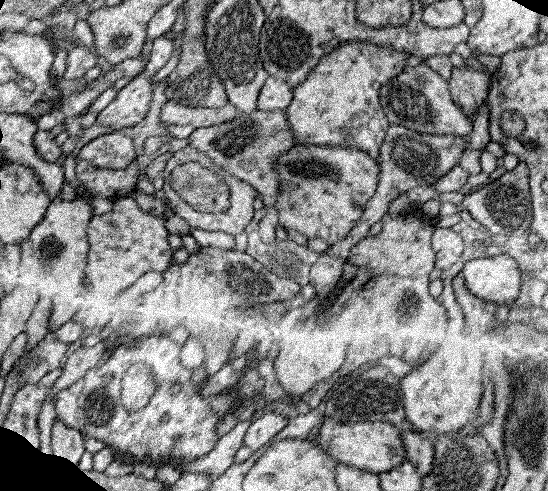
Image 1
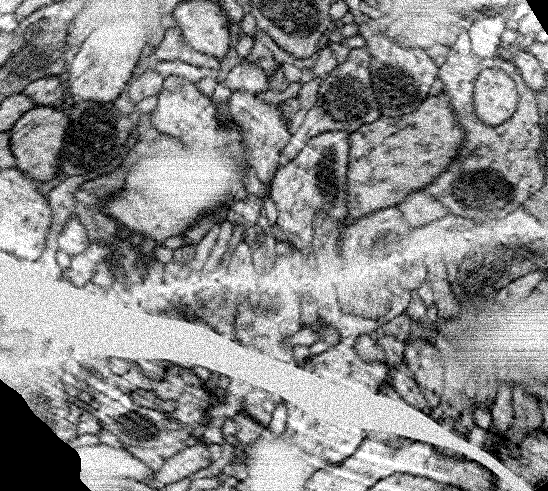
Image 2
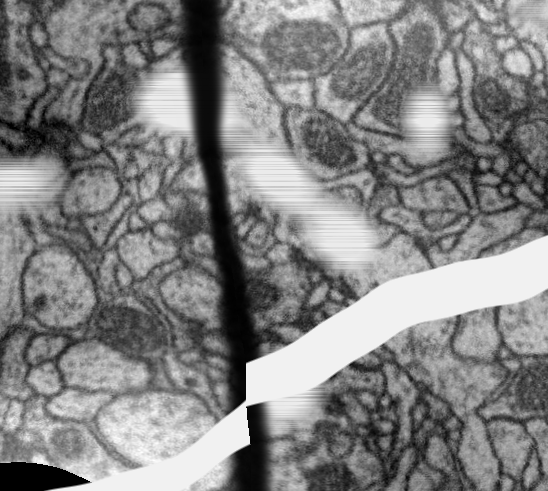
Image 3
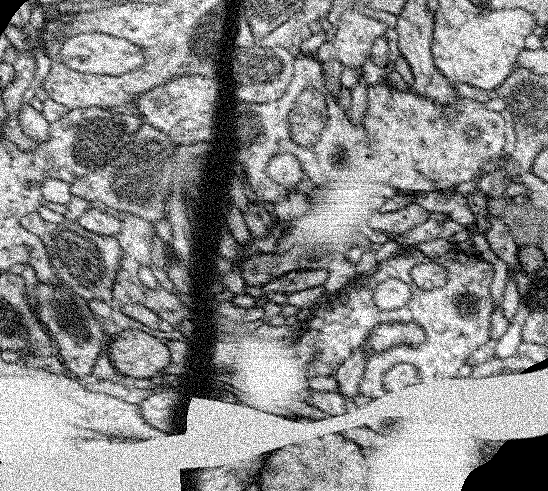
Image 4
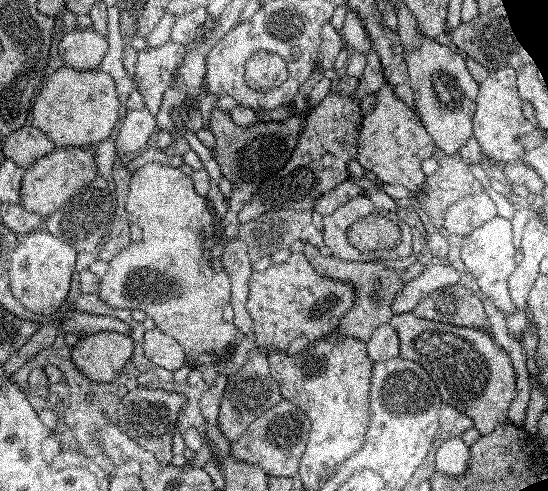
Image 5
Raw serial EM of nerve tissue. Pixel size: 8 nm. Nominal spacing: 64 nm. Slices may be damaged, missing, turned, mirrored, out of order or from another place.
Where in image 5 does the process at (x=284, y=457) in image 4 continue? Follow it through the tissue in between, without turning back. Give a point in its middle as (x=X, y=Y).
(x=81, y=106)

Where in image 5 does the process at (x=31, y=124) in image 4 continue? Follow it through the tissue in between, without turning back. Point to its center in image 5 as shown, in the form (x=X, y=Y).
(x=246, y=482)

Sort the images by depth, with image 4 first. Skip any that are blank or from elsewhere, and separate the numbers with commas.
4, 3, 2, 1, 5

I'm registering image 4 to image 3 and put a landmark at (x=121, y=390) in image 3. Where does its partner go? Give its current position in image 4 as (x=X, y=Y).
(x=251, y=475)

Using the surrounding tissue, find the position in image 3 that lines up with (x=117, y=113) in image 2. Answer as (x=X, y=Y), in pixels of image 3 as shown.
(x=116, y=300)

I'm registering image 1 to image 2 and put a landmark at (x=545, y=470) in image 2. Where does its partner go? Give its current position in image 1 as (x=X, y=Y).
(x=16, y=64)

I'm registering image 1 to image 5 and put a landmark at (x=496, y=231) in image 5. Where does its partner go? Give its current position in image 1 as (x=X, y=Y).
(x=105, y=122)

